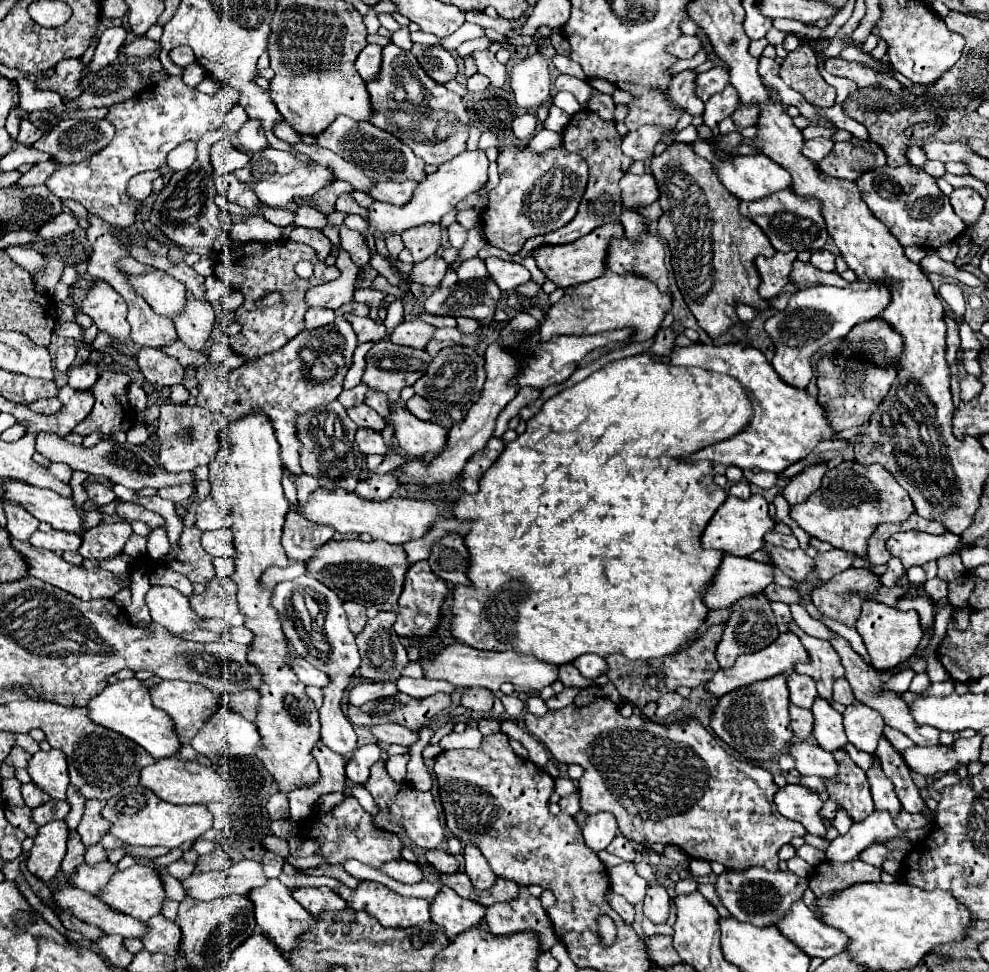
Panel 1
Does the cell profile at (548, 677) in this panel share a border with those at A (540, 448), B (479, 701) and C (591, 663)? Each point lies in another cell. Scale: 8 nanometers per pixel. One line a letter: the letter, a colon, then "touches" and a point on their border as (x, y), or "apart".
A: touches (512, 651)
B: touches (481, 687)
C: apart

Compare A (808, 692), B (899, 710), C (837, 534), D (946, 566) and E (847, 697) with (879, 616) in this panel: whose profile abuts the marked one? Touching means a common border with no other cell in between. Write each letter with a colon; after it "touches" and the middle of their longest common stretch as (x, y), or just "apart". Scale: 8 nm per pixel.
A: apart
B: touches (891, 667)
C: apart
D: apart
E: apart

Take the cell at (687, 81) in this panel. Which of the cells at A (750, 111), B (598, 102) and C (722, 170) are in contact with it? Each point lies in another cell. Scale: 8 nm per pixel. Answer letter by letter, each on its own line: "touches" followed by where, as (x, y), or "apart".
A: apart
B: apart
C: apart

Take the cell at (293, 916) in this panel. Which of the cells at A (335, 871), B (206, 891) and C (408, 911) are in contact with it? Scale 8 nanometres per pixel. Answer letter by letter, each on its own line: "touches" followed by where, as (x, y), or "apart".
A: apart
B: touches (258, 887)
C: touches (283, 884)

